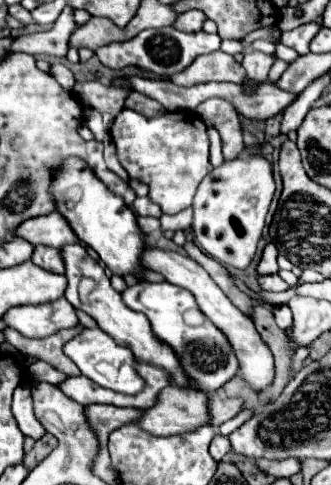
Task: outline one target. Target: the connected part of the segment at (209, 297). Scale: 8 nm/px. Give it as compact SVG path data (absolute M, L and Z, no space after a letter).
M148 248L142 256L142 264L160 272L160 274L164 274L166 282L176 284L180 288L186 288L188 292L194 294L198 308L208 316L210 322L214 322L214 326L218 326L218 330L222 330L222 334L226 334L230 346L234 346L234 354L236 354L238 366L240 366L238 376L252 390L260 392L260 390L270 386L270 382L274 380L274 356L270 354L270 348L266 346L266 342L262 342L262 336L258 334L252 318L242 314L238 308L234 308L230 298L226 298L226 294L218 288L218 284L210 278L210 274L198 262L194 262L192 258L188 258L184 254L178 254L178 252Z

